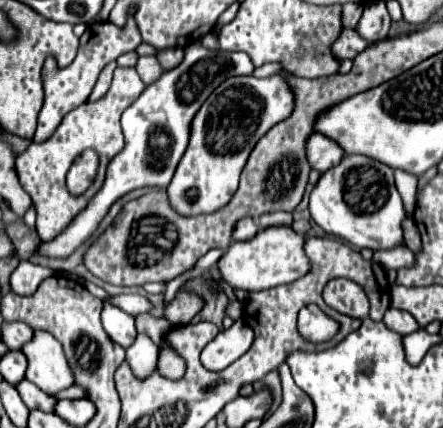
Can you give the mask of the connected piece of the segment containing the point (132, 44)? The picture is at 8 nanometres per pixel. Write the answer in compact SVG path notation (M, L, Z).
M94 22L86 28L86 32L80 36L80 48L78 54L74 58L74 62L66 68L60 68L56 64L56 60L48 58L44 62L44 92L46 92L46 100L44 106L40 110L38 116L38 128L34 134L34 142L44 142L46 138L52 136L52 132L58 128L58 124L62 122L62 118L78 108L80 104L84 104L96 84L98 74L102 72L102 68L110 62L114 62L118 56L136 50L142 44L142 36L138 34L138 26L136 22L128 22L126 26L114 26L112 22Z

